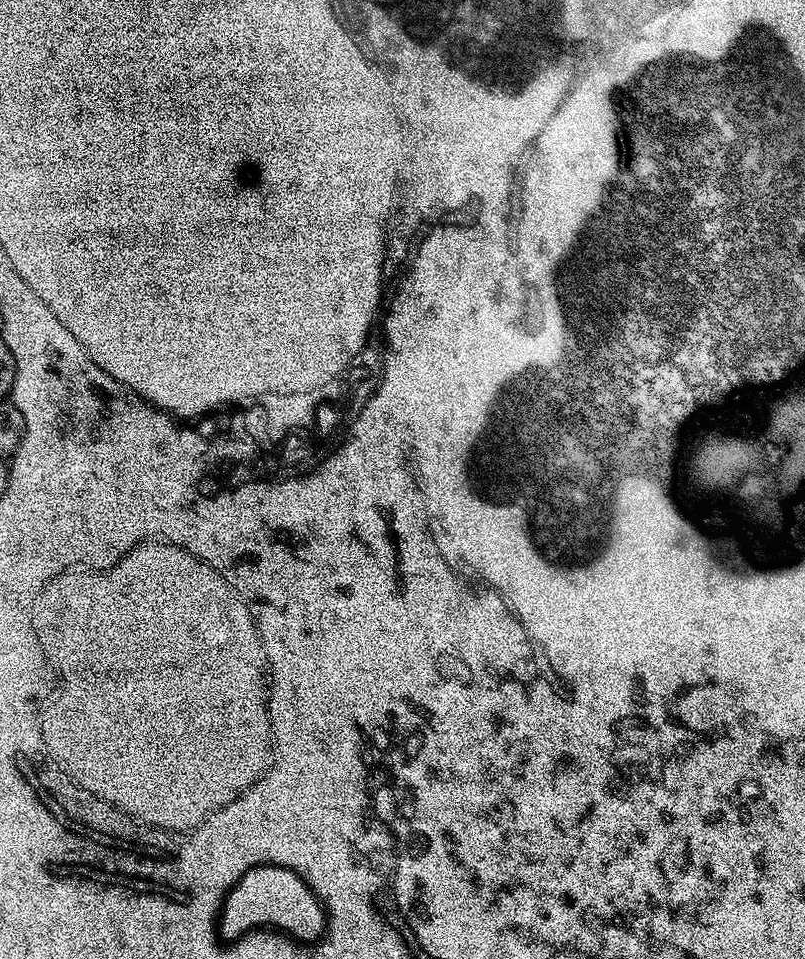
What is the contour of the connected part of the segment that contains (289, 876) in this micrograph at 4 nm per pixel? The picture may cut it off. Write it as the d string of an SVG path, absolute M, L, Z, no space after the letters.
M272 864L252 868L228 892L218 921L219 935L225 941L231 942L245 932L265 926L272 930L290 930L291 935L301 942L316 942L323 937L326 913L297 872L291 872L289 868L276 868Z

